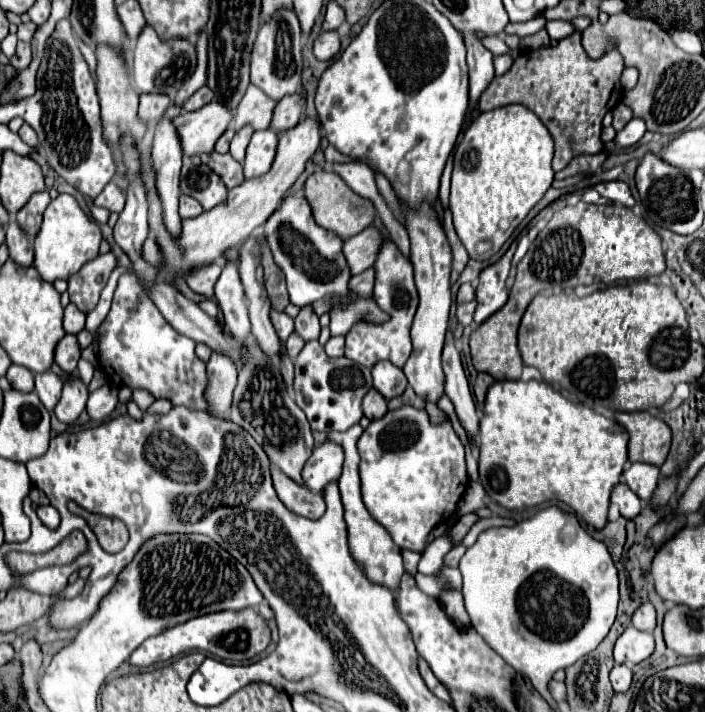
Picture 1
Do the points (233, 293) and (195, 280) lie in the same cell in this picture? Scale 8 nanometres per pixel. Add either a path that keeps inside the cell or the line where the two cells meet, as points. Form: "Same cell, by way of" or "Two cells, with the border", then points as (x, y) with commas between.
Two cells, with the border (217, 303), (218, 300), (215, 298), (214, 295), (214, 285), (216, 284), (216, 281), (218, 280), (220, 273), (222, 272), (221, 262)

